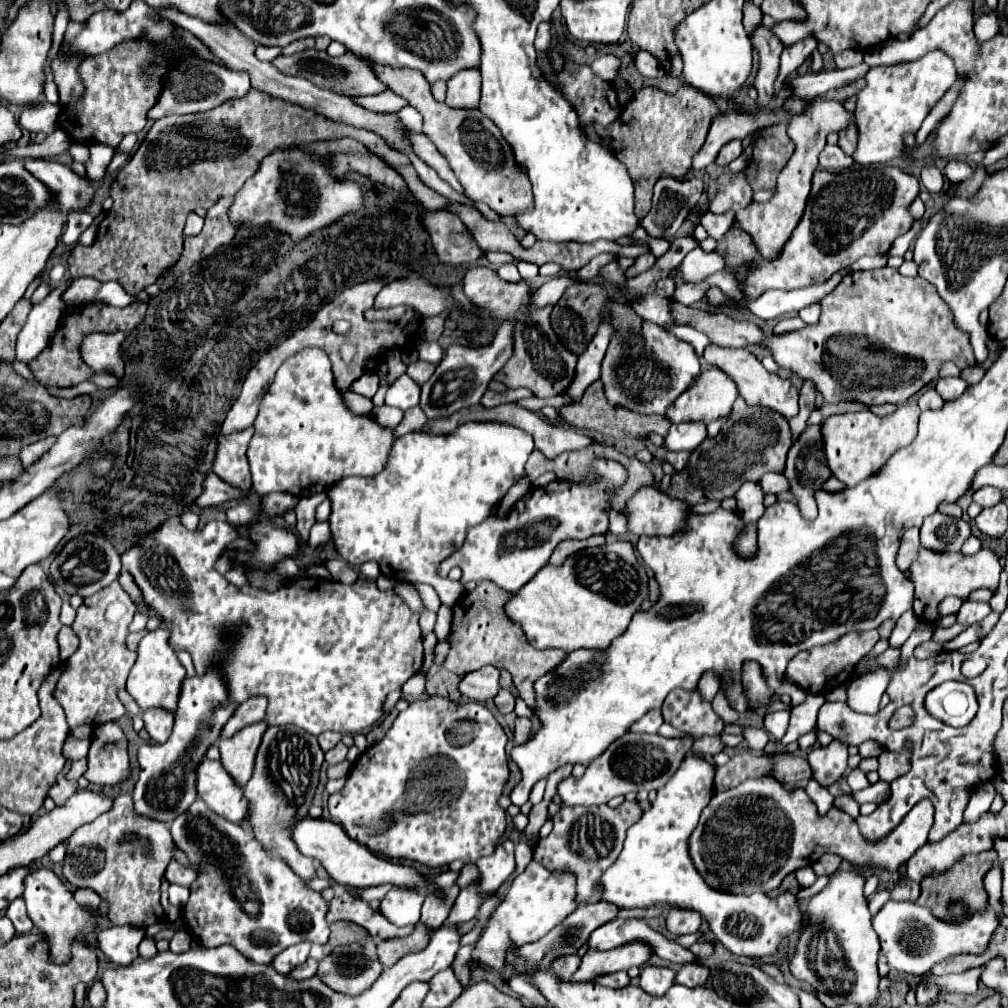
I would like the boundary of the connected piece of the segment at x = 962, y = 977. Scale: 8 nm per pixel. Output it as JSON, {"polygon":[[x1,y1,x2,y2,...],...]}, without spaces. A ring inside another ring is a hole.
{"polygon":[[968,970,962,974,942,974,942,976,932,976,919,981,927,985,936,984,946,990,946,992,954,992,954,994,974,994,978,990,978,978,980,978,980,970]]}

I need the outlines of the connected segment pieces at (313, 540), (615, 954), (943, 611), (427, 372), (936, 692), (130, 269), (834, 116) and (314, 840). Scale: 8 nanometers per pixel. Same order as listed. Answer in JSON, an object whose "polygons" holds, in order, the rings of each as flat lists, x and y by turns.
{"polygons":[[[316,522,312,528,310,528,310,540,308,544,312,548,320,546,322,542,328,542,330,540,330,530,328,530,328,522]],[[632,942,608,952,598,952,588,948,580,968,570,978,570,982,592,982,604,974,630,970,634,966,642,966,650,956,652,956,650,948,644,946,642,942]],[[946,598,942,604,940,604,940,616,948,616,948,614,956,614,962,606,962,600,960,598]],[[418,360,418,362,408,364,408,372,406,372,406,374,408,374,416,384,424,384,424,382,428,380,428,376,432,376,434,370,436,370,436,364]],[[944,682,928,692,926,710,940,722,960,728,960,726,966,726,976,716,978,702,970,684]],[[254,88,244,98,224,102,222,106,210,112,188,114,188,116,168,116,168,118,156,120,150,132,146,134,144,142,136,150,134,158,118,172,112,184,110,196,114,204,106,214,106,218,98,224,96,242,92,246,72,248,68,258,70,276,80,278,88,274,90,278,96,278,100,282,114,280,122,284,122,288,128,294,138,294,146,286,156,284,158,278,164,276,164,272,174,262,178,262,182,254,182,242,184,242,182,228,188,212,192,212,198,206,210,208,220,198,234,196,244,186,244,182,256,174,260,162,274,150,288,148,288,146,306,146,310,142,328,140,328,138,354,138,364,146,368,146,374,154,384,156,386,162,390,164,410,164,406,156,390,150,386,142,374,132,360,130,354,126,344,126,342,122,334,122,302,106,294,106,284,100,280,102,278,98,270,98,268,94,258,92]],[[820,96,810,100,800,114,790,118,788,136,794,140,796,150,790,158,790,162,784,166,784,170,778,176,778,186,776,186,778,190,776,190,774,198,760,206,748,206,748,208,736,212,738,228,752,236,752,240,758,248,758,254,764,256,764,260,776,260,780,256,782,246,786,246,788,238,792,236,792,230,798,226,798,222,804,214,806,200,810,194,810,180,812,180,814,170,818,168,818,154,826,146,826,134,844,130,848,126,848,122,852,122,852,120,854,120,854,114,846,112,840,102,826,100]],[[304,818,300,822,296,822,296,826,292,826,290,830,292,840,296,842,298,850,304,856,316,858,320,860,320,864,324,866,324,870,330,874,332,880,336,880,342,886,348,888,368,888,368,886,378,886,378,884,394,884,394,886,406,886,406,888,428,888,430,892,438,890,436,886,428,884,426,878,416,872,412,866,402,866,402,864,392,864,384,858,374,856,366,846,354,842,352,838,348,838,342,830,342,826,324,820,324,818]]]}

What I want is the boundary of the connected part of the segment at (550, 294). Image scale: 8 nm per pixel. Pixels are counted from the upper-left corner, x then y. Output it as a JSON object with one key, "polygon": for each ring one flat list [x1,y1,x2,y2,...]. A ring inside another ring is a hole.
{"polygon":[[556,276,556,278,550,278,548,282,544,282,536,294,532,296,532,302,536,306,548,306,548,304,556,304,560,300,560,296,564,294,564,290,574,284,576,280,574,278,566,278,566,276]]}

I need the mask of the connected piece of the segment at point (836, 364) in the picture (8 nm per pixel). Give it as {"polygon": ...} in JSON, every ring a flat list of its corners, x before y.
{"polygon":[[884,266,878,270,866,272,850,272,836,286,836,290,826,296,820,304,820,320,814,326,806,326,796,332,786,334,770,334,766,336,754,322,732,320,724,312,710,314,704,310,682,306,680,302,672,302,672,316,678,324,688,324,700,332,704,332,714,344,728,348,748,348,750,344,760,344,770,350,772,358,780,368,792,370,794,376,806,380,810,378,824,402,862,402,866,406,876,404,902,404,918,390,922,390,928,382,938,378,938,368,942,362,950,360,958,368,974,366,972,346,968,342,968,334,958,330,952,322,950,308,942,302,936,288,924,278,906,278,896,268]]}

